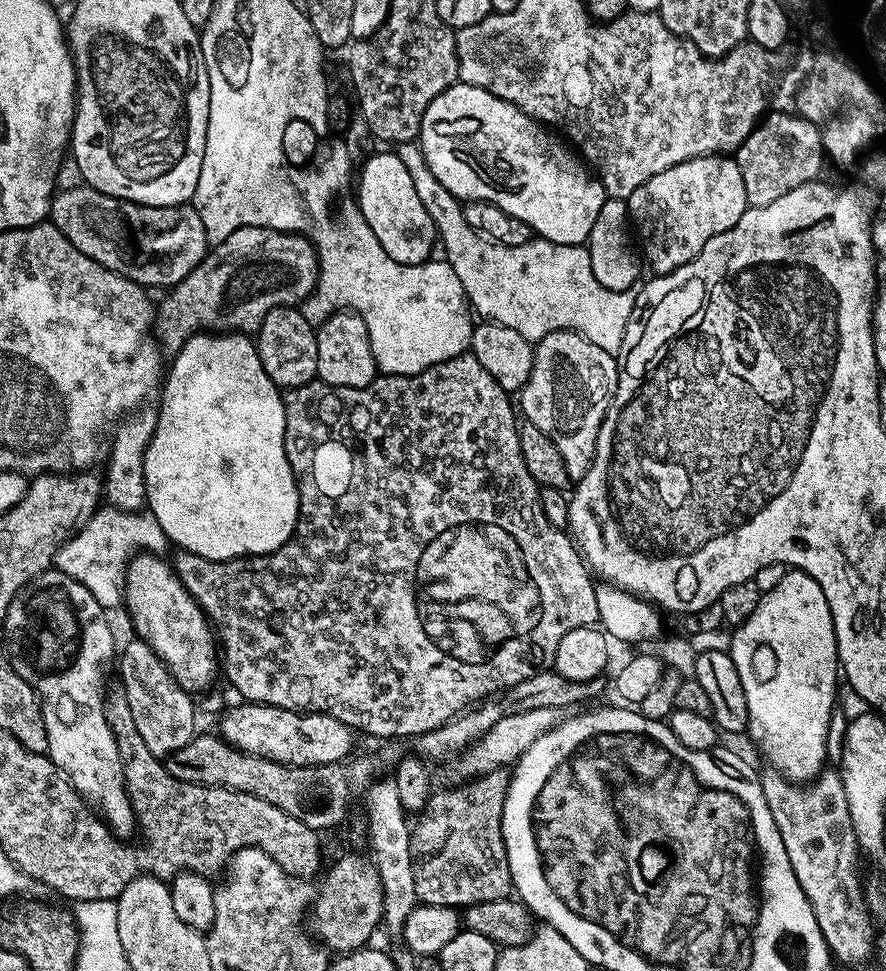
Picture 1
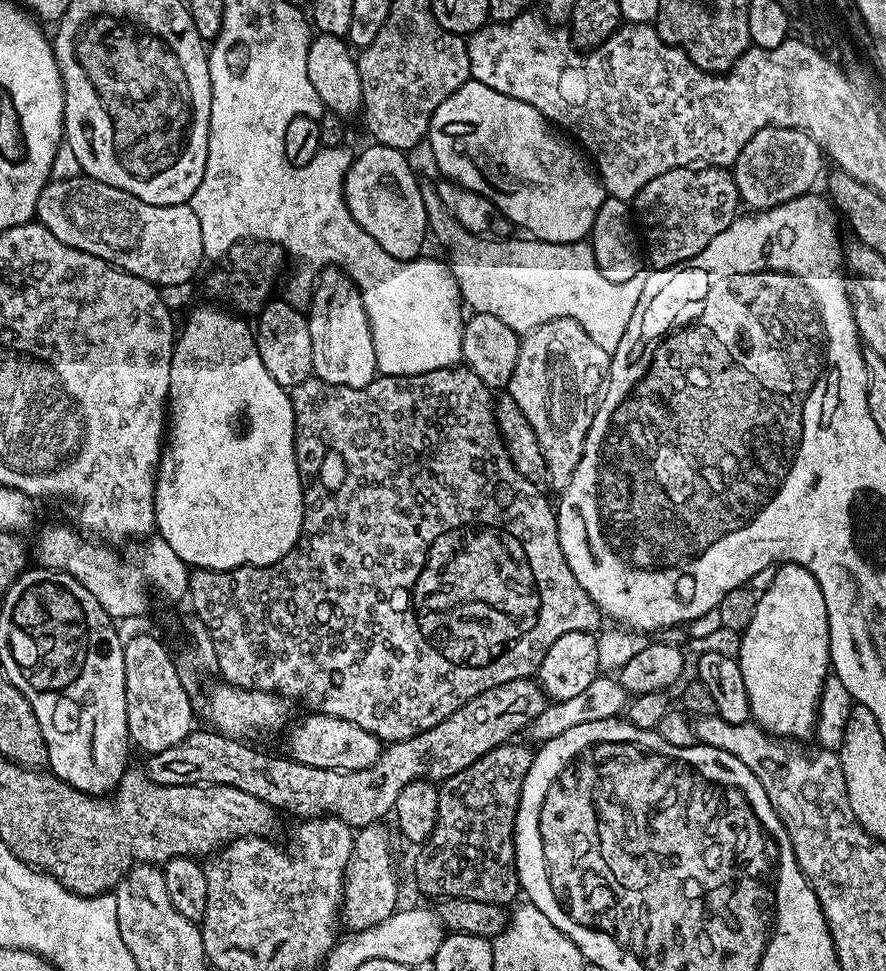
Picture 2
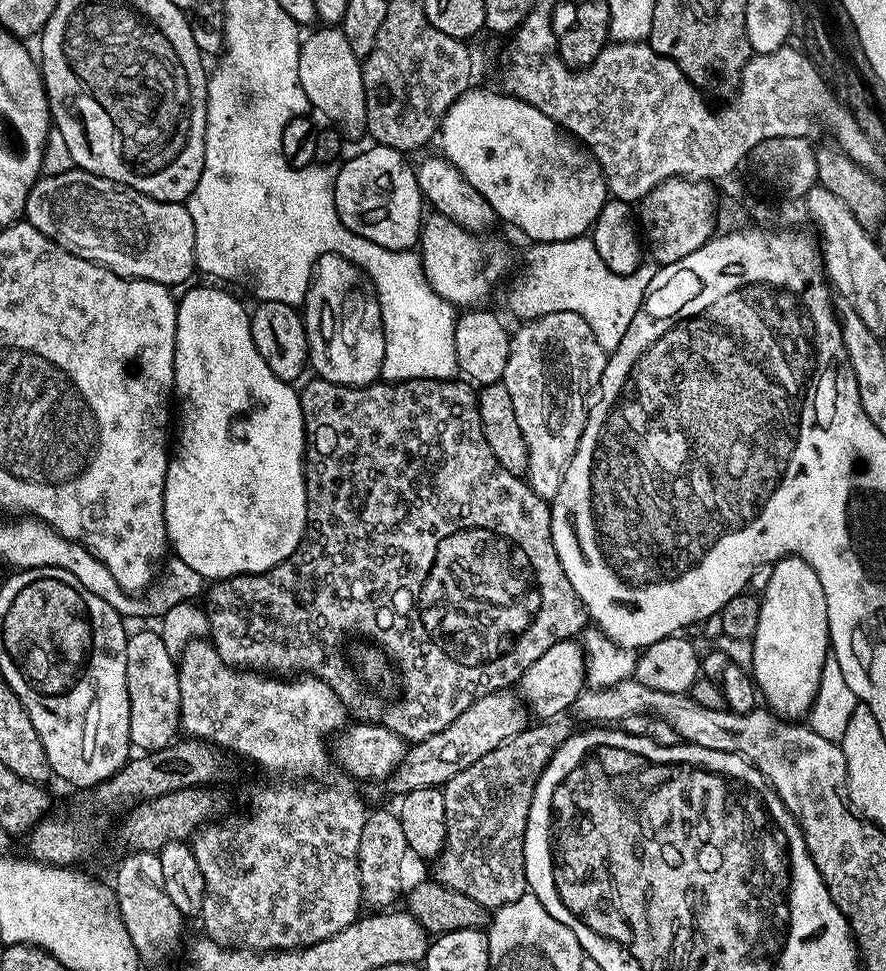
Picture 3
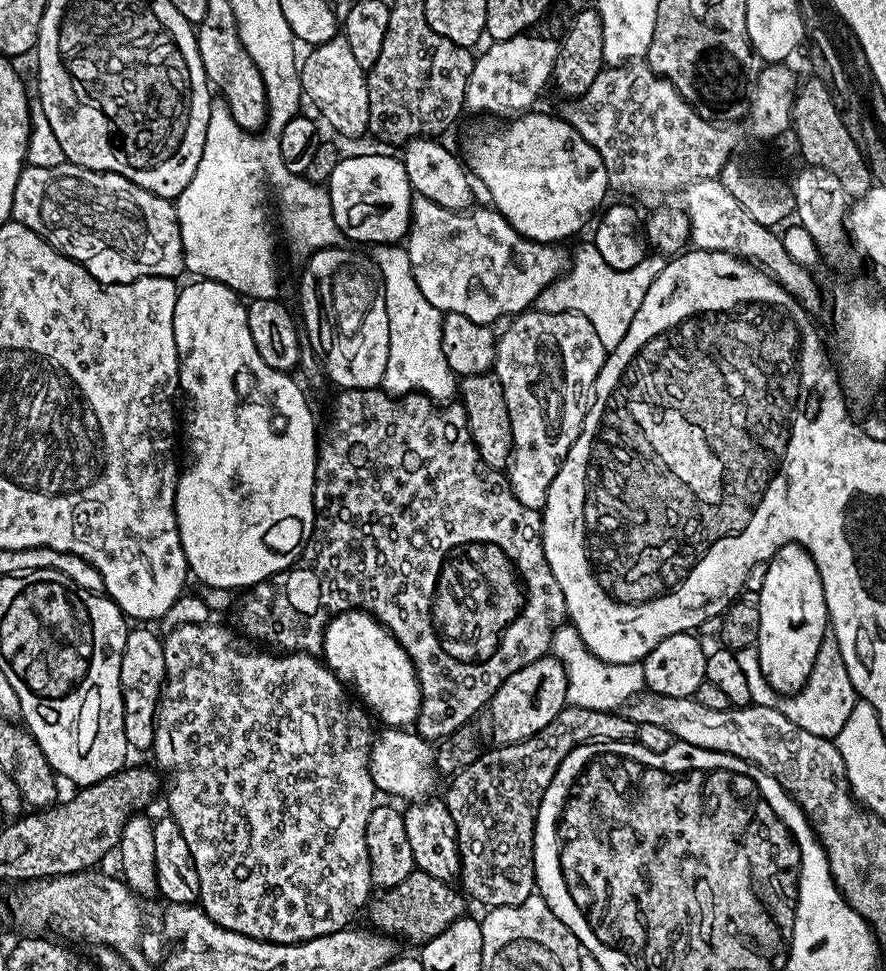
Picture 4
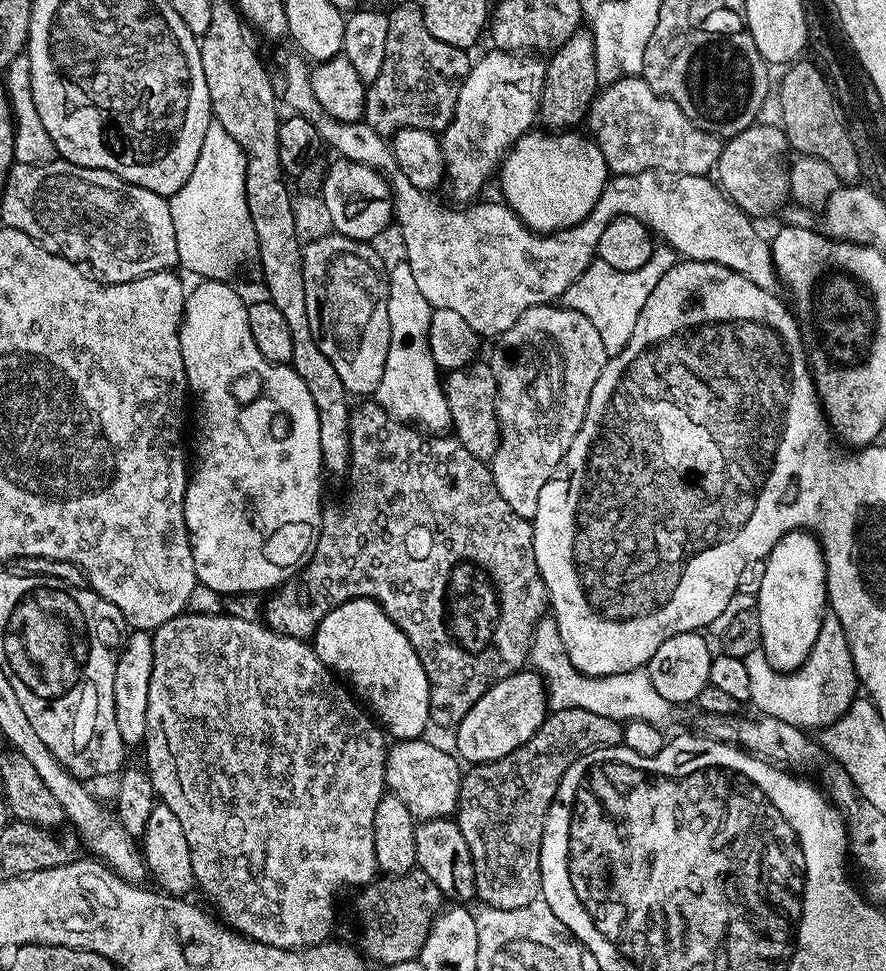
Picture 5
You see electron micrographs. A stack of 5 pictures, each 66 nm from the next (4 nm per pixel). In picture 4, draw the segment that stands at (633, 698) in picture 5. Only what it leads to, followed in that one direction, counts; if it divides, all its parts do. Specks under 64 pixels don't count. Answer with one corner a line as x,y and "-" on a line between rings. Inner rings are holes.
561,626
556,629
550,652
562,662
566,670
569,705
590,707
598,712
614,712
625,707
632,697
639,695
645,689
645,672
641,663
602,663
581,644
580,635
571,626

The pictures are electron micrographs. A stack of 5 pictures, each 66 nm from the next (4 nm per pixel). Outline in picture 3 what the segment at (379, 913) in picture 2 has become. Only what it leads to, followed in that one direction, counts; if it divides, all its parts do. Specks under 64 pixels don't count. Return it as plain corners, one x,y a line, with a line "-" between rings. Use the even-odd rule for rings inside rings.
380,808
377,812
369,811
364,817
362,834
358,842
358,870
360,871
360,898
365,905
368,904
372,910
388,910
393,907
396,899
401,899
400,883
404,880
404,859
409,859
408,843
406,834
402,834
402,822
395,811
387,812

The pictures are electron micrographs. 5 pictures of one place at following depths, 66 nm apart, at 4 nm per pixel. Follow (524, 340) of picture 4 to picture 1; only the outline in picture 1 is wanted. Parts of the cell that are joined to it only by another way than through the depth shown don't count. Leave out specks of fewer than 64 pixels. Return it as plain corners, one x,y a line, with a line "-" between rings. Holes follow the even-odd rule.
551,332
535,341
532,373
518,393
518,408
527,423
538,426
538,430
542,430
542,434
546,434
546,438
558,446
558,454
562,454
562,462
569,477
584,476
594,458
598,430
606,418
612,396
616,393
619,373
618,360
613,353
602,350
602,346
594,346
594,342
577,332

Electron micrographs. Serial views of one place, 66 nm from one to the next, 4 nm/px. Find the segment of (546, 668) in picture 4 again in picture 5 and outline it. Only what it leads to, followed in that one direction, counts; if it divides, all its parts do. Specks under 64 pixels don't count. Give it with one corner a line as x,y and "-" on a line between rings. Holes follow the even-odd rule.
521,670
489,685
454,729
454,752
465,765
492,763
517,750
542,726
550,713
546,681
535,670

